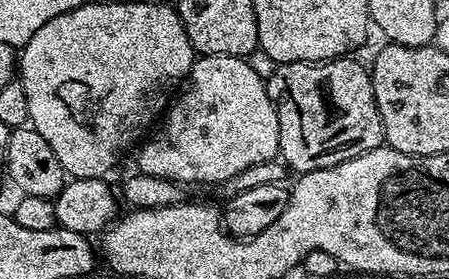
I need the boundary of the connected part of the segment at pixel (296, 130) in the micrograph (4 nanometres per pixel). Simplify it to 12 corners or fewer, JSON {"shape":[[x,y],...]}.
{"shape":[[279,64],[266,81],[291,173],[384,144],[369,67]]}

